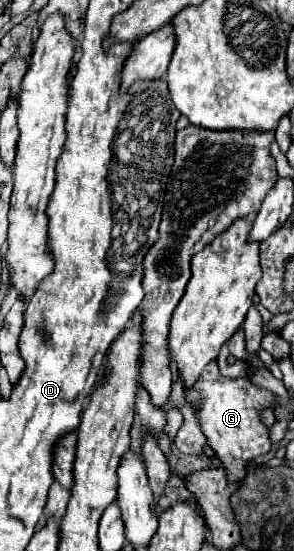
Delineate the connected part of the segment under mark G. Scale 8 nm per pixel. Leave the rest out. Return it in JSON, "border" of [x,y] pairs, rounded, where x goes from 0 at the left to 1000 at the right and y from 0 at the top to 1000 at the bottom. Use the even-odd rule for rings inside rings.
{"border":[[[718,657],[697,675],[677,682],[656,704],[636,708],[629,726],[650,733],[656,726],[684,726],[684,740],[670,744],[684,780],[704,795],[704,806],[731,817],[738,831],[752,835],[772,875],[779,878],[820,878],[833,868],[833,849],[840,842],[922,817],[922,799],[915,799],[915,780],[895,773],[881,748],[888,740],[915,737],[929,730],[935,715],[908,711],[895,704],[861,701],[840,686],[759,686],[745,679],[738,657]]]}

